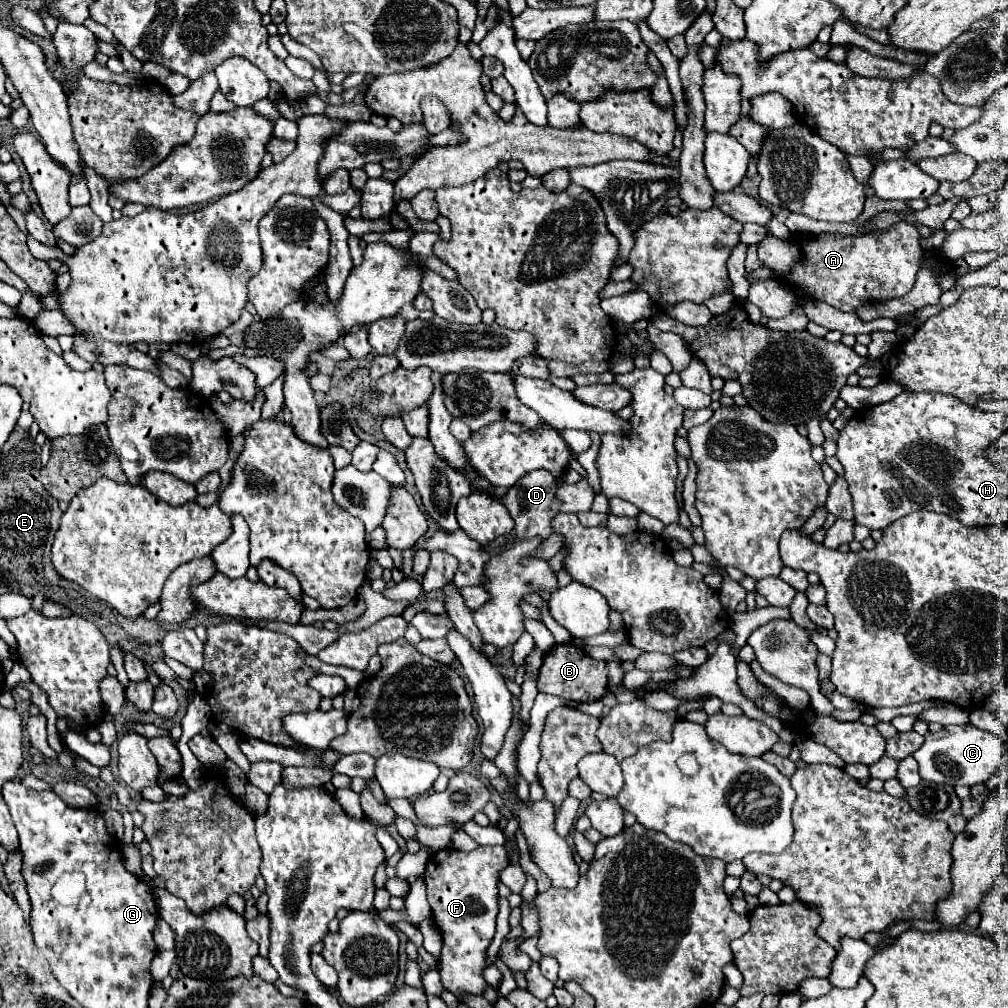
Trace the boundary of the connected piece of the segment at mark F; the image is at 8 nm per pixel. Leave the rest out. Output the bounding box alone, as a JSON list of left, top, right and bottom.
[425,845,509,993]

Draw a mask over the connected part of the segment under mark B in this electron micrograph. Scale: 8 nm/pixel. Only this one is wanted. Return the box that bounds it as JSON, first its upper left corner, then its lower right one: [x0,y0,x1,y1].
[537,643,609,703]

